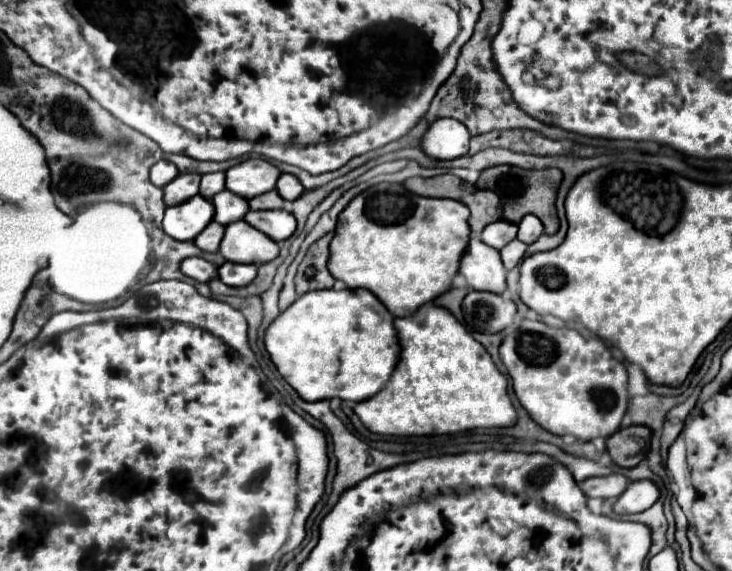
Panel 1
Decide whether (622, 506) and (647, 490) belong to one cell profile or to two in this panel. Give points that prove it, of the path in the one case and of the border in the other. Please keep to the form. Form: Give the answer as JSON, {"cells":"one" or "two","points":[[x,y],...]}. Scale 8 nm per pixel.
{"cells":"one","points":[[634,494]]}

